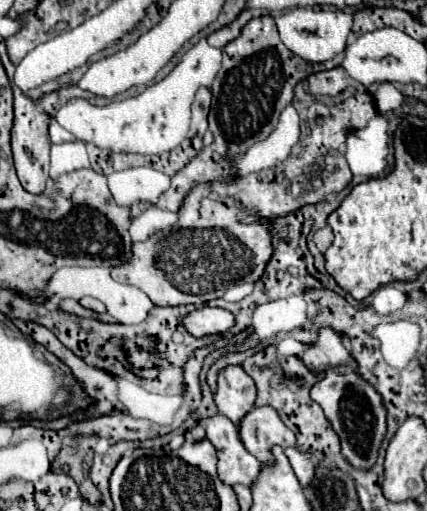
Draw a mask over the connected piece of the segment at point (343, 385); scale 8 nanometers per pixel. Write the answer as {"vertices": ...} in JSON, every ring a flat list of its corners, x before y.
{"vertices":[[320,329,318,341,308,347,302,361,314,375,324,375,324,379,312,385,310,397,324,409,328,423,340,437,344,459,354,469,372,469,386,435,386,407,382,403,382,395,356,373,356,361,342,345,340,335,332,329]]}

